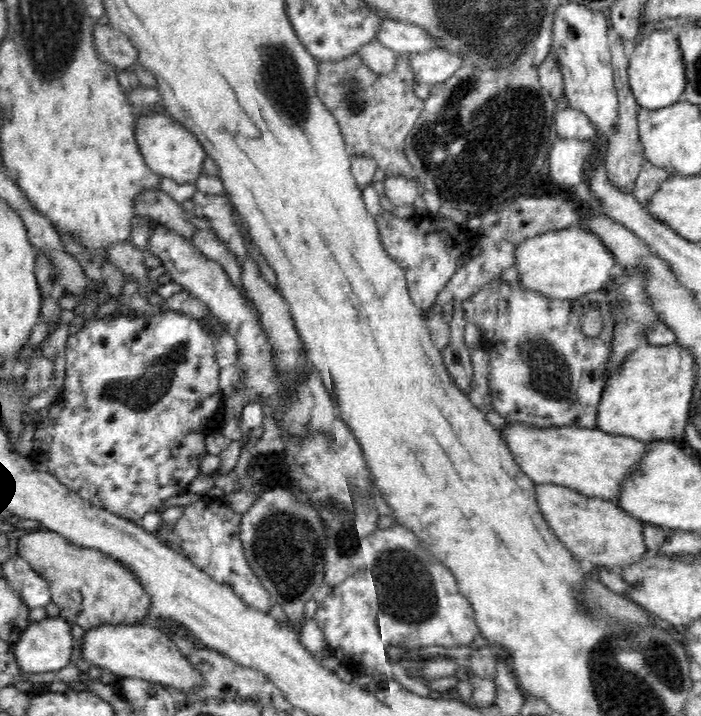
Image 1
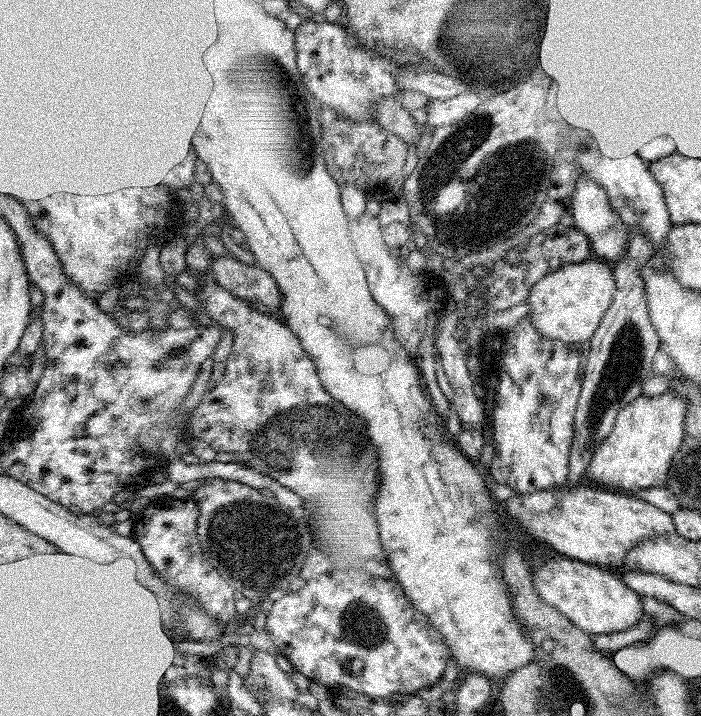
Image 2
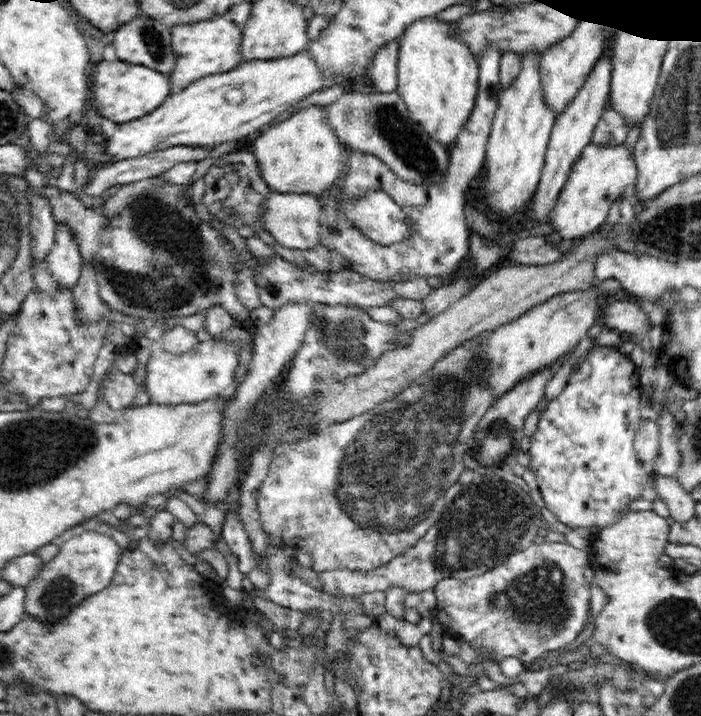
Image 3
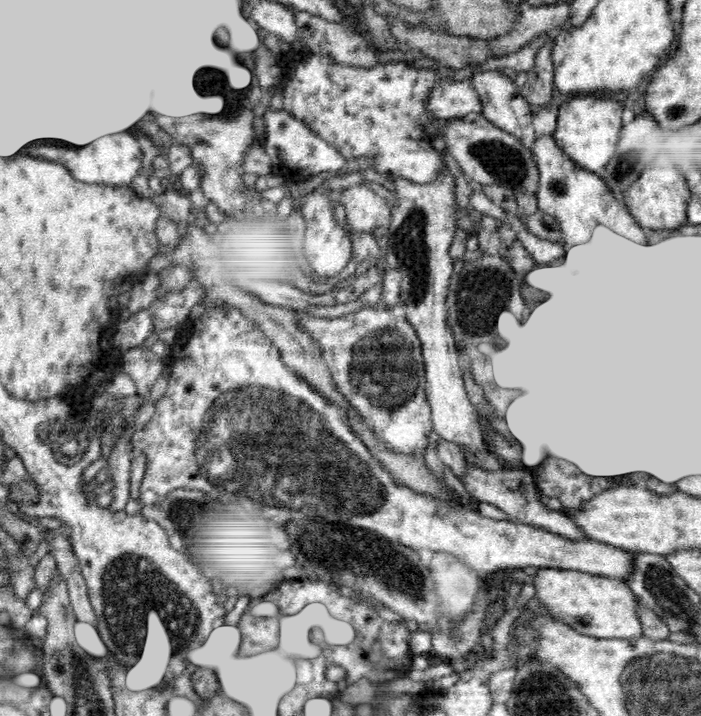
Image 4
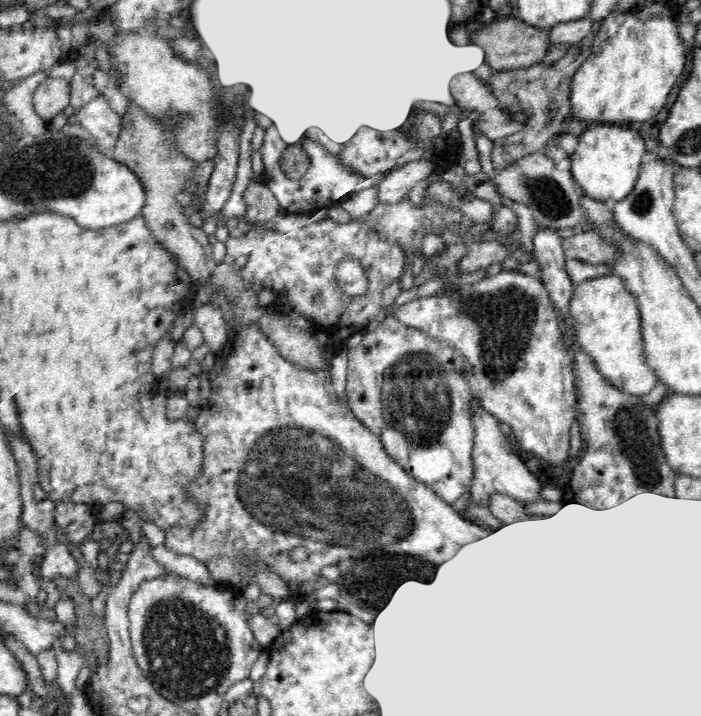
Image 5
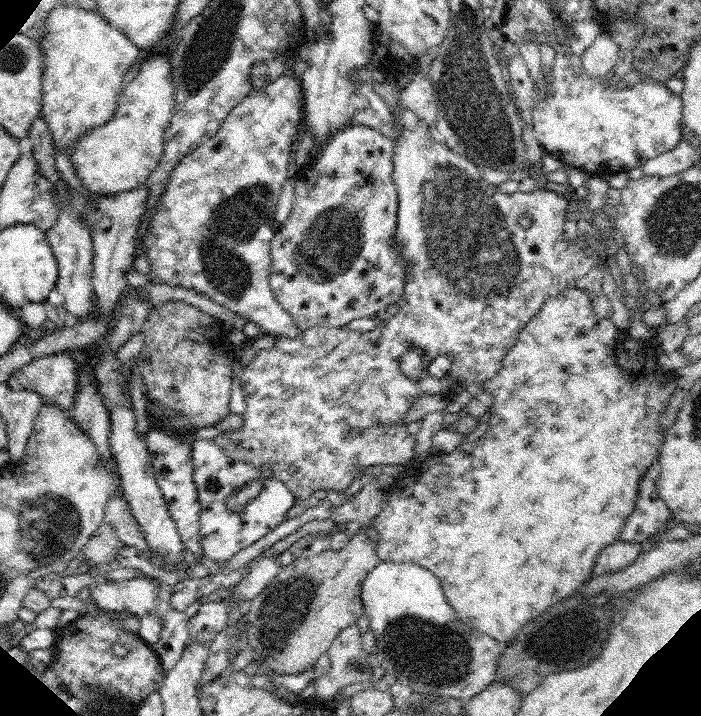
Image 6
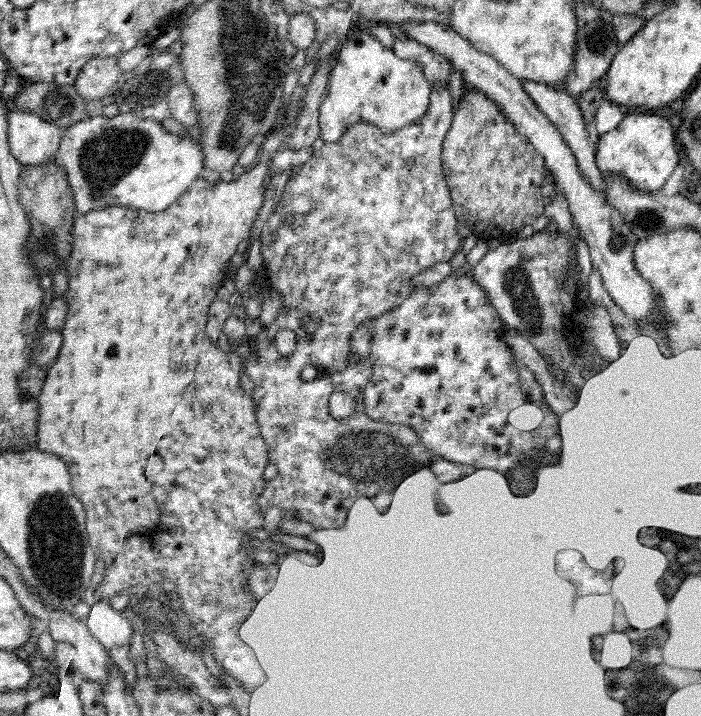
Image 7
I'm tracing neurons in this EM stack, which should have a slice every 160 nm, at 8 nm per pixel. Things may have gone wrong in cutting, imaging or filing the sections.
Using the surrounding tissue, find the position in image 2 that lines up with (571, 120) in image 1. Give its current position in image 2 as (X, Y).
(572, 161)

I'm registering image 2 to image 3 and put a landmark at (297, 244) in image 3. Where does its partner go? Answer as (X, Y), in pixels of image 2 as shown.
(502, 320)

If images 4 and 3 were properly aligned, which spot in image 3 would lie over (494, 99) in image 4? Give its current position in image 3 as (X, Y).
(83, 191)

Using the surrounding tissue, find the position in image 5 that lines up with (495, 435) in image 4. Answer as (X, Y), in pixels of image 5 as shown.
(527, 455)

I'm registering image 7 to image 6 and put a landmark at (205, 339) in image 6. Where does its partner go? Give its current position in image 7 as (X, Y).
(495, 208)

